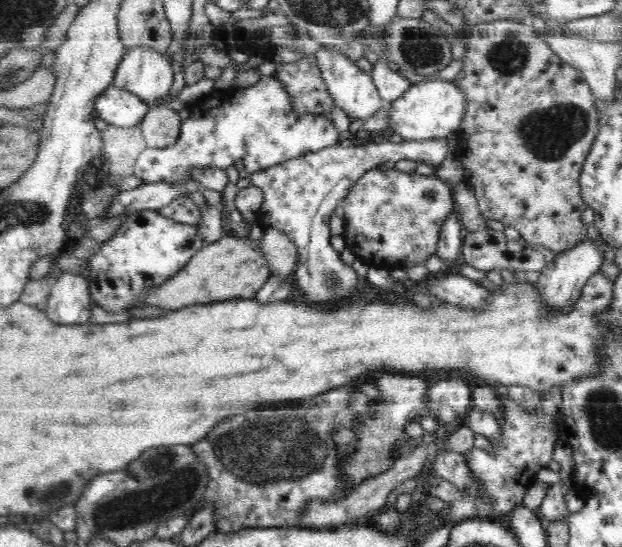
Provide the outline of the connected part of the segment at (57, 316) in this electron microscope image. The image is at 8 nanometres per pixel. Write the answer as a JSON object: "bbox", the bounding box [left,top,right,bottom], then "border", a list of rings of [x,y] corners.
{"bbox":[46,268,91,325],"border":[[[87,268],[81,274],[74,272],[61,272],[61,275],[50,286],[50,294],[46,298],[46,315],[57,325],[81,325],[89,322],[91,316],[91,295],[89,285],[86,279]]]}

